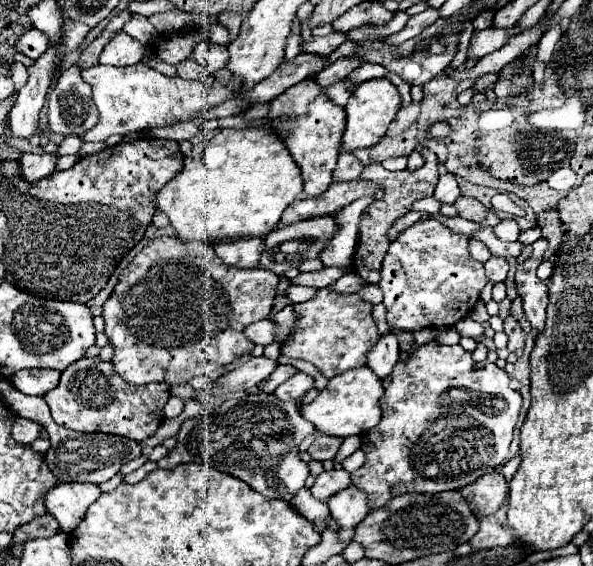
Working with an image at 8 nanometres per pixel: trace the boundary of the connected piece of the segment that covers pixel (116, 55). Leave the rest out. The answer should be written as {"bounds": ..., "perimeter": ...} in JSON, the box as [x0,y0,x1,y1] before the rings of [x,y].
{"bounds":[99,31,145,67],"perimeter":[[[121,31],[121,33],[117,33],[117,37],[113,41],[109,41],[109,45],[105,47],[105,51],[99,57],[99,63],[125,67],[125,65],[139,63],[143,59],[143,55],[145,55],[145,47]]]}

